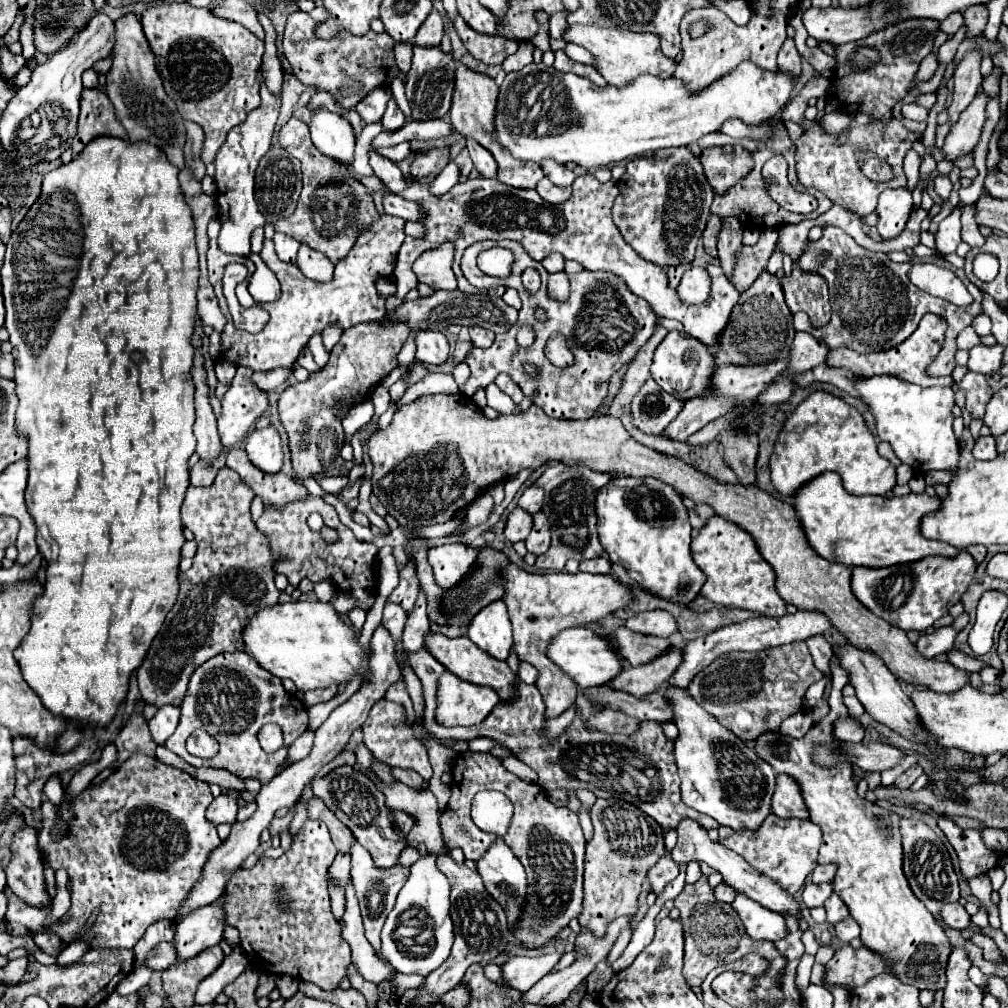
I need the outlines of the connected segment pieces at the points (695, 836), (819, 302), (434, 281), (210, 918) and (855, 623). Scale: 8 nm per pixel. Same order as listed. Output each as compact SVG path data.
M683 819L681 825L677 827L677 845L675 849L671 851L671 857L675 863L683 865L683 863L691 863L691 861L703 861L707 863L709 867L713 867L715 871L719 871L723 875L723 881L733 887L737 893L749 897L751 901L757 901L761 907L765 909L771 909L773 913L779 913L779 915L791 915L791 917L799 917L801 915L801 905L795 901L793 895L785 893L785 889L781 889L781 885L777 885L775 881L771 881L769 877L761 875L759 871L755 871L743 857L739 857L737 853L729 851L727 847L715 843L709 839L707 831L701 829L695 821L691 819Z
M793 261L793 271L787 277L781 277L781 289L785 293L785 303L791 313L805 311L815 327L829 323L831 305L825 279L817 273L803 271L799 261Z
M445 243L435 251L425 251L413 263L413 271L419 283L425 283L433 289L453 291L457 289L457 281L455 281L451 263L453 263L453 245Z
M211 903L209 907L201 907L189 915L185 915L175 929L175 949L177 961L183 963L201 951L217 945L223 939L223 907Z
M427 395L413 403L403 405L389 427L377 429L367 439L367 453L373 463L373 495L385 505L387 513L397 519L397 523L405 529L417 529L417 527L429 527L435 523L447 523L459 509L467 509L485 489L499 481L507 481L509 477L517 475L523 469L537 469L549 461L559 461L565 465L585 465L593 471L603 473L615 473L615 475L631 475L631 477L655 477L673 489L677 493L691 497L697 503L707 503L715 509L715 513L723 519L733 521L735 525L743 527L757 543L759 553L763 559L773 567L775 571L775 589L781 595L785 603L795 605L801 611L819 611L829 617L831 625L847 637L849 645L857 645L859 649L875 653L885 667L901 681L911 685L923 685L931 691L943 691L943 693L955 693L957 689L963 689L969 685L969 673L957 669L949 661L935 661L921 657L917 653L917 647L907 639L907 633L889 625L881 617L869 613L855 595L851 593L851 569L823 559L813 551L813 547L807 541L807 535L799 523L799 517L795 509L789 503L783 503L769 493L757 489L757 487L743 487L743 485L723 485L715 479L699 473L695 467L687 465L685 461L679 461L675 457L665 457L653 449L647 449L645 445L637 443L617 421L615 417L591 417L587 421L559 421L553 417L545 417L545 413L531 405L525 413L519 415L501 415L499 419L491 421L483 415L483 411L465 395Z

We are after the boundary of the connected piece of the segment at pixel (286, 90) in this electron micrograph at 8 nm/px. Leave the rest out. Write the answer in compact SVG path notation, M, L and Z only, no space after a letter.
M285 73L285 83L283 83L283 95L281 95L281 113L279 113L279 121L277 121L277 129L275 133L279 133L279 129L293 117L293 111L307 105L311 95L315 95L317 91L313 91L311 87L305 87L301 81L297 81L297 77Z

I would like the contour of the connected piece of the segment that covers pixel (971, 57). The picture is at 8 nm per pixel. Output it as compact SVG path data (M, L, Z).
M973 49L973 53L967 53L957 65L955 75L953 75L953 103L947 111L951 123L957 121L961 111L977 95L977 89L983 79L979 73L979 67L981 67L981 53L977 53L977 49Z

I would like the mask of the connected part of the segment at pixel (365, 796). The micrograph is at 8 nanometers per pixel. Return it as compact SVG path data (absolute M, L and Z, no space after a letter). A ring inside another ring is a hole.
M345 765L345 767L331 771L323 779L313 779L311 787L313 787L313 793L317 797L321 797L325 801L325 805L337 815L337 819L347 829L353 831L355 839L371 853L373 863L379 869L389 869L389 867L397 865L399 855L406 848L407 842L395 833L395 829L391 829L389 817L387 817L389 809L383 803L383 793L375 787L375 783L369 777L365 777Z

